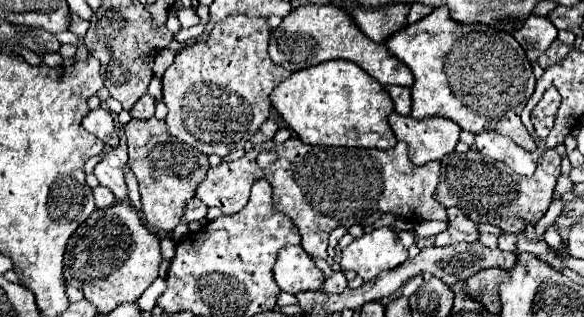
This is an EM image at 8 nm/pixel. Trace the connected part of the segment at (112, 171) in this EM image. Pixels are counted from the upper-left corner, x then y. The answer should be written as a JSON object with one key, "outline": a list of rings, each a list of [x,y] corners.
{"outline":[[[121,137],[119,147],[113,149],[111,153],[107,153],[93,171],[95,177],[99,179],[99,185],[109,187],[113,191],[113,195],[117,197],[117,201],[127,197],[127,185],[125,185],[125,177],[123,177],[125,163],[127,163],[127,145],[125,145],[125,137]]]}

